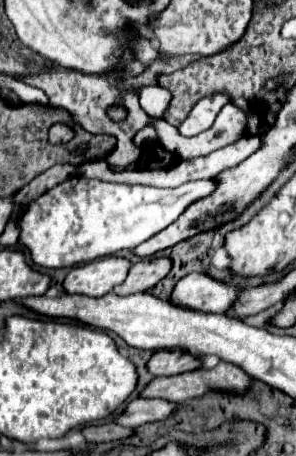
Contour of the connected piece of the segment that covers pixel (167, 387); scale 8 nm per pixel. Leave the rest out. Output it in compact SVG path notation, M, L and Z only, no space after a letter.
M219 363L213 369L197 369L191 373L181 373L173 377L155 377L143 391L141 397L167 399L173 403L183 403L187 399L199 397L209 389L243 393L249 387L251 377L231 363Z

